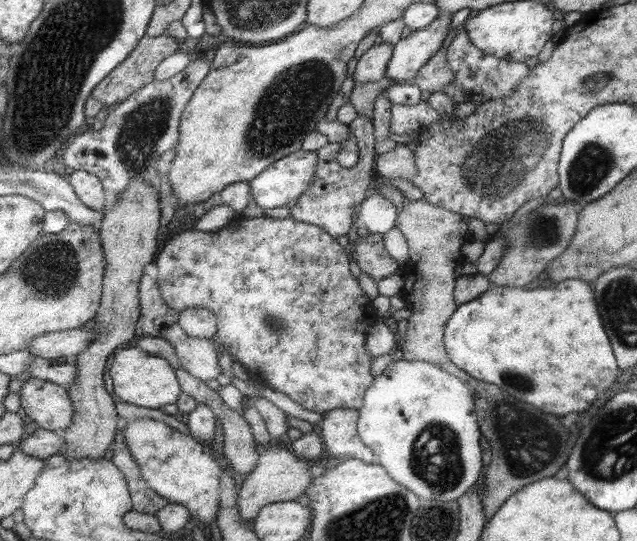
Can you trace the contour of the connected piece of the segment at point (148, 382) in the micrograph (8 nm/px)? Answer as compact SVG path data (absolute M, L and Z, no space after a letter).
M137 346L118 352L113 357L109 374L113 380L114 391L118 395L118 399L128 402L128 404L156 410L168 404L176 405L182 395L179 378L168 360L150 356L148 352L144 352Z

